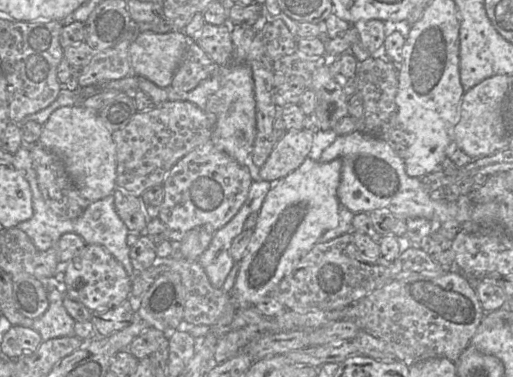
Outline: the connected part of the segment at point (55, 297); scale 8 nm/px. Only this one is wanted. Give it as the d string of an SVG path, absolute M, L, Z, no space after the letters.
M60 276L53 284L48 285L49 307L39 318L32 320L31 328L36 330L43 341L74 336L75 320L68 314L63 305L64 292L60 286Z

